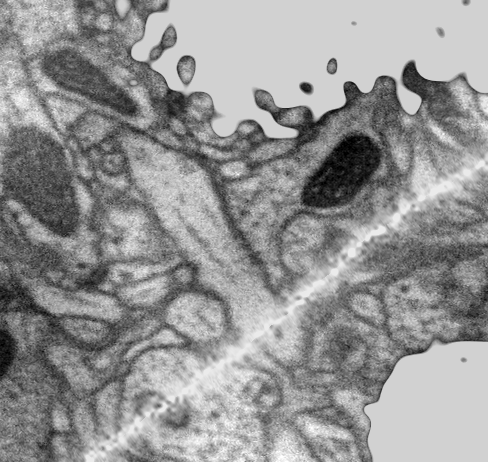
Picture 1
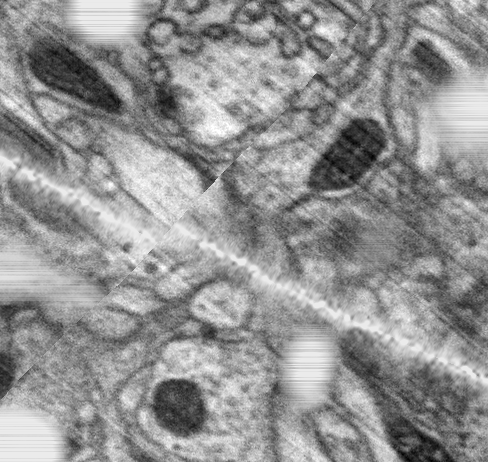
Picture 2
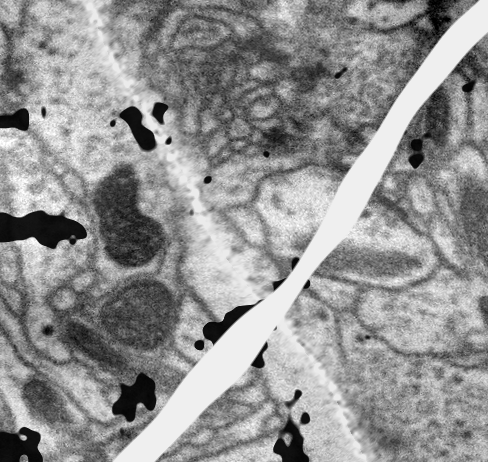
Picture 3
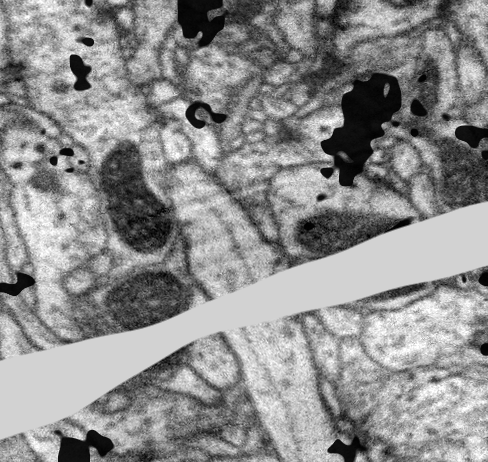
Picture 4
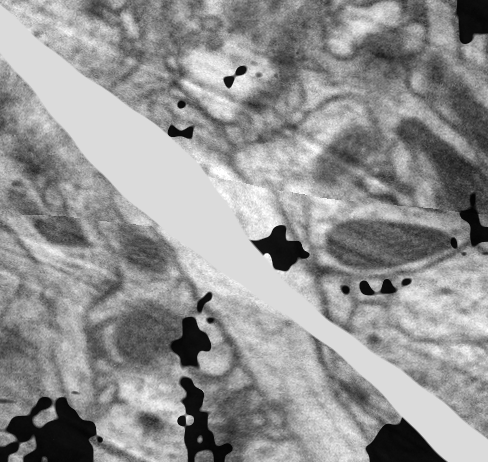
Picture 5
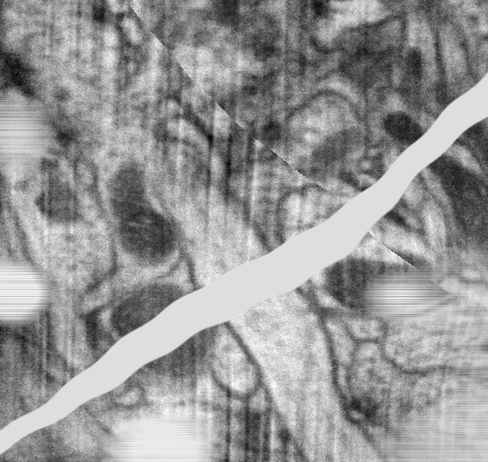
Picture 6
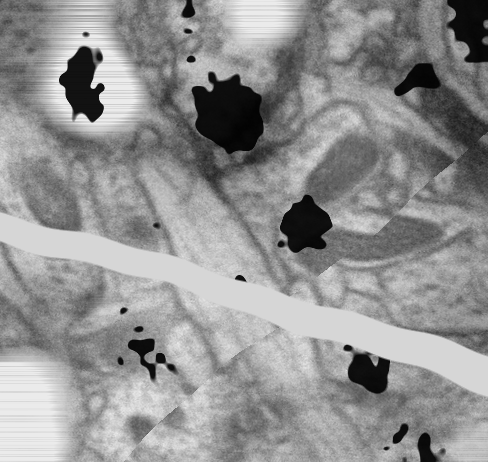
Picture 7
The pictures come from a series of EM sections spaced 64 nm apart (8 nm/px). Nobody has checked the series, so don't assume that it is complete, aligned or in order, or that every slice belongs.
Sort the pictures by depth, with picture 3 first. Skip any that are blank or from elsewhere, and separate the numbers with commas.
3, 4, 6, 5, 7, 1, 2

